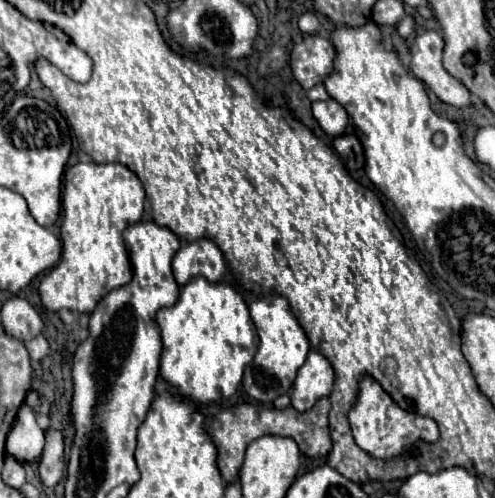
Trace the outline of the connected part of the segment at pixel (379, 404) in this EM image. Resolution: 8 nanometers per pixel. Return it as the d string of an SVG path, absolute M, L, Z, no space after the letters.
M364 375L360 379L358 397L348 413L348 421L356 445L376 459L394 459L402 455L408 447L412 447L418 439L426 443L434 443L438 439L438 427L430 417L418 417L416 413L406 413L404 409L400 409L380 387L380 383L374 381L374 377L370 375Z

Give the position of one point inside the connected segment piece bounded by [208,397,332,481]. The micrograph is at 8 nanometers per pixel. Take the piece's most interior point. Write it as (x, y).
(232, 430)

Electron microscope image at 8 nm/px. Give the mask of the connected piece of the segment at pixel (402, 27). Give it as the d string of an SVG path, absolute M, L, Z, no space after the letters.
M406 15L406 17L398 23L398 33L400 33L404 39L412 37L414 29L416 29L416 21L414 21L414 17L412 17L412 15Z

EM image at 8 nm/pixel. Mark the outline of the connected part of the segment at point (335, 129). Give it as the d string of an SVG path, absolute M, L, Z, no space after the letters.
M334 99L326 101L314 101L312 103L312 115L322 127L322 131L330 137L340 137L348 125L348 113L342 109L342 105Z

